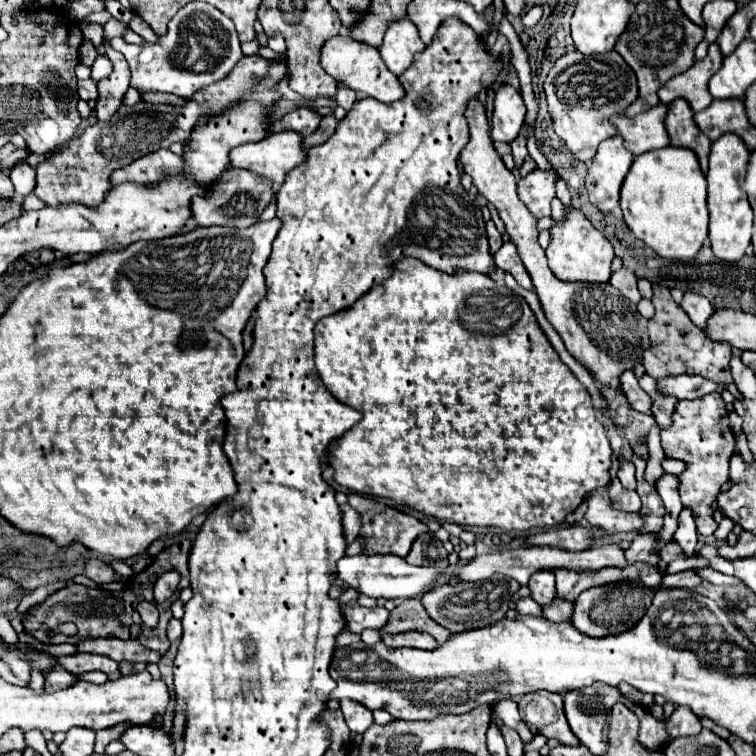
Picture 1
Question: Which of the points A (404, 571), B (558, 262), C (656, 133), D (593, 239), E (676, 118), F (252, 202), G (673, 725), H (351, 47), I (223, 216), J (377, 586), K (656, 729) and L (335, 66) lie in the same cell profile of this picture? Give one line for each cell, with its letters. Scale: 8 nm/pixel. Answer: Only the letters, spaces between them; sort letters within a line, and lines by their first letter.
A J
B D
C
E
F I
G
H L
K

